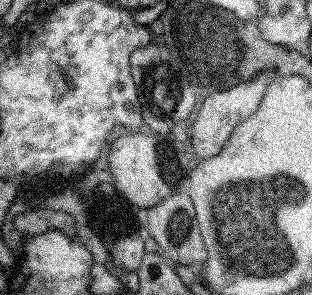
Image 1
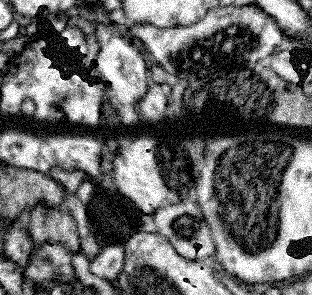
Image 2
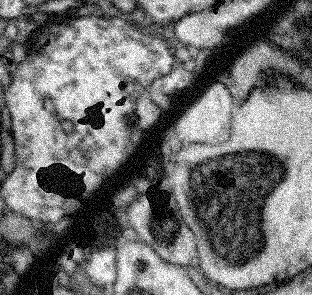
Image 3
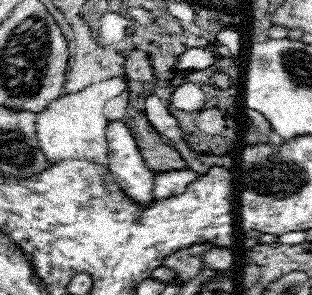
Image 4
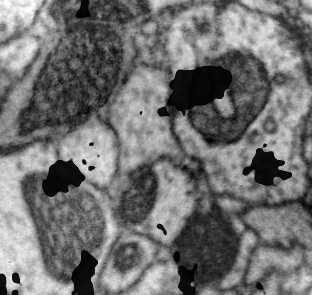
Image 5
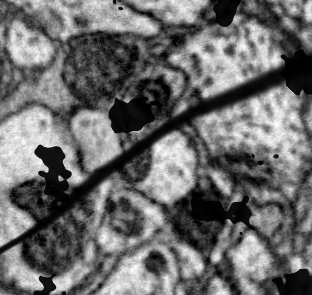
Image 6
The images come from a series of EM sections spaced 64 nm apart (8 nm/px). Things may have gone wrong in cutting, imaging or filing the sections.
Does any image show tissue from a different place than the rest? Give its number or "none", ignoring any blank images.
4

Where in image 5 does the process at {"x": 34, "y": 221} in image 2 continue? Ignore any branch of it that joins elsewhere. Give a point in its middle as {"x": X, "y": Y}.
{"x": 268, "y": 260}

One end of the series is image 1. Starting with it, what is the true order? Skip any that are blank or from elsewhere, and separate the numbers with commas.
1, 6, 3, 2, 5

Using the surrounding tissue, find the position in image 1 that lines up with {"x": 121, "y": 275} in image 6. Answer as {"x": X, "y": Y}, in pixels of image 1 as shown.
{"x": 183, "y": 294}

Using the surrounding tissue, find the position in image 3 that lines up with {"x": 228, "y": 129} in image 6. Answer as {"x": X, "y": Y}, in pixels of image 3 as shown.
{"x": 91, "y": 166}

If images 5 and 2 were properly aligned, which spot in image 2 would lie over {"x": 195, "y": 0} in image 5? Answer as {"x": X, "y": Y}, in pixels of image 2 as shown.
{"x": 118, "y": 34}

